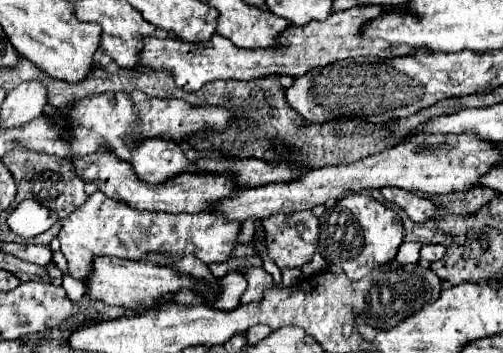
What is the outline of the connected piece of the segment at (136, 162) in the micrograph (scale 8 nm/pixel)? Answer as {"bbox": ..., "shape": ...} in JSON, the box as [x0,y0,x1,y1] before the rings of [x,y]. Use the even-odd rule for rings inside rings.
{"bbox":[131,137,187,183],"shape":[[[161,137],[139,141],[131,149],[131,167],[135,175],[147,183],[161,183],[187,171],[187,157],[181,145]]]}

